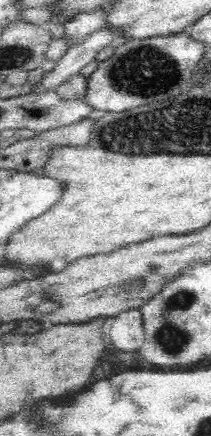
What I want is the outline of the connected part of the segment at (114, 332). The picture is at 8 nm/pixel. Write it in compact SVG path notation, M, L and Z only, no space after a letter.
M140 308L121 312L114 317L109 341L123 351L136 351L143 345L144 325Z

